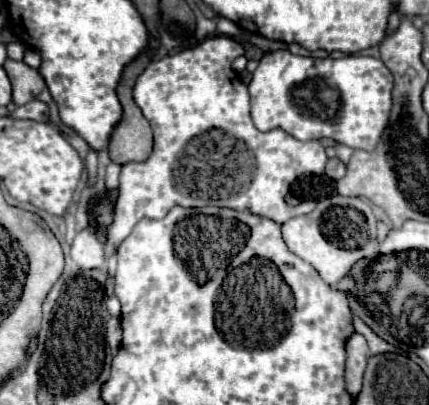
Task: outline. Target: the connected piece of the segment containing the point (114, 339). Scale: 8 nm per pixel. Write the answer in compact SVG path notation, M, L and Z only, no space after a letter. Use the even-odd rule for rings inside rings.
M109 319L109 323L107 323L107 341L109 341L111 351L115 353L119 343L121 343L121 323L119 323L119 319Z

